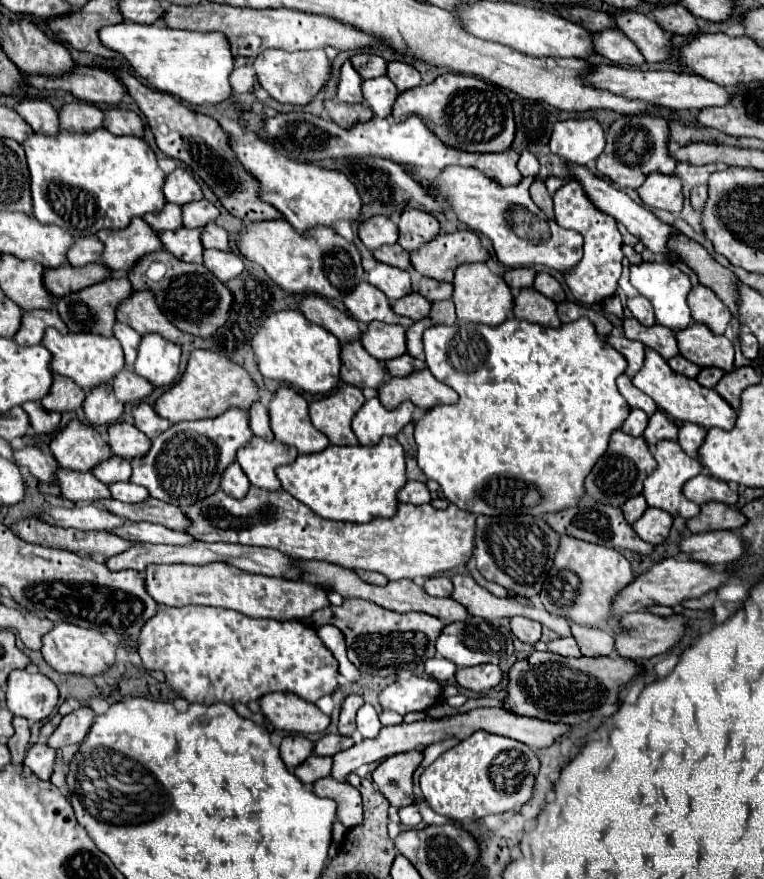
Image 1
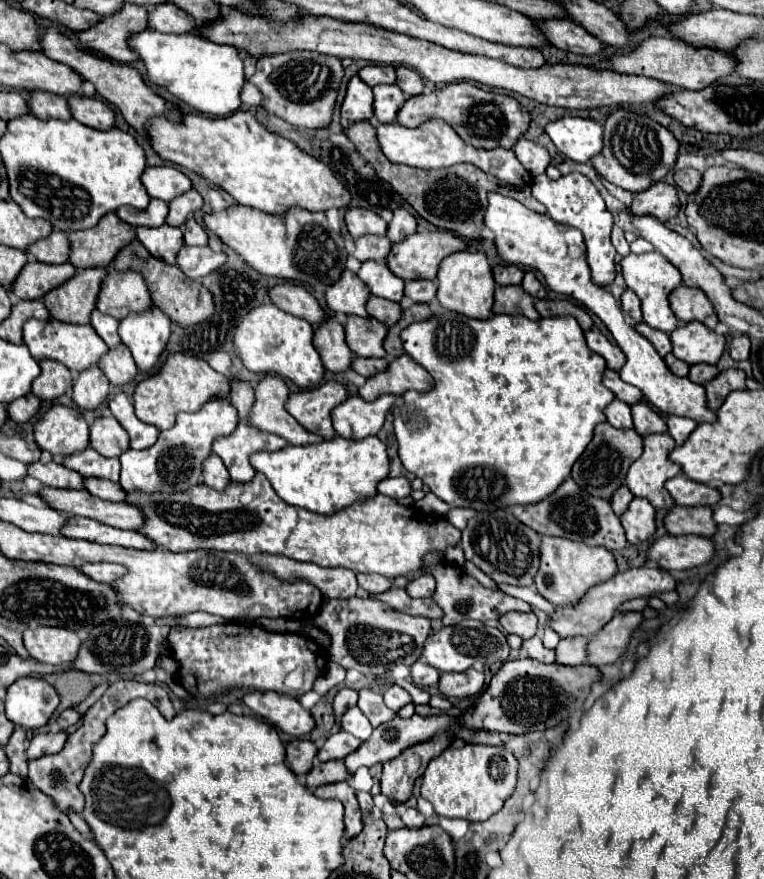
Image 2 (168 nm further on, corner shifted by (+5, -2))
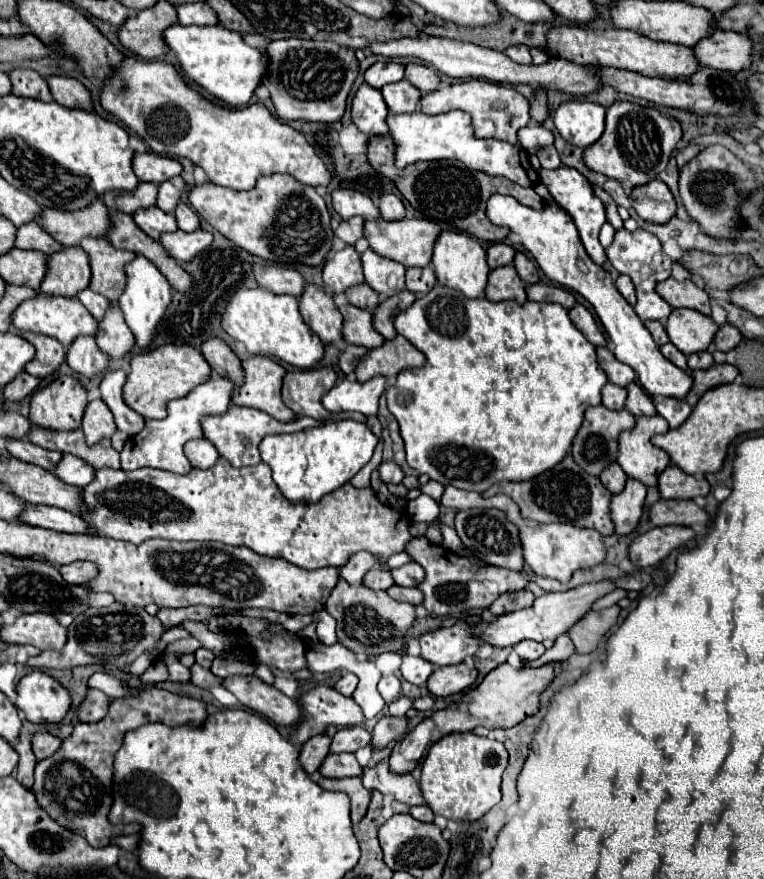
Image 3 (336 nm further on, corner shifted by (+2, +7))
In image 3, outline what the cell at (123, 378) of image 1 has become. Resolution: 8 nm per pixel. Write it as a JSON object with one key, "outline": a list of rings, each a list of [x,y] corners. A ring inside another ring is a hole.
{"outline":[[[110,304],[108,314],[104,314],[104,318],[98,322],[98,332],[94,338],[100,350],[110,358],[122,358],[126,352],[130,352],[130,348],[134,346],[134,334],[124,322],[118,304]]]}

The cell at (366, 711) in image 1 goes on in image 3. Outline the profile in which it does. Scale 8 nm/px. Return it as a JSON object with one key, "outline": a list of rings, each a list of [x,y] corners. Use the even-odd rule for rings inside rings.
{"outline":[[[316,686],[300,696],[300,722],[292,736],[302,746],[308,738],[324,734],[328,726],[356,726],[364,722],[360,706],[330,686]]]}

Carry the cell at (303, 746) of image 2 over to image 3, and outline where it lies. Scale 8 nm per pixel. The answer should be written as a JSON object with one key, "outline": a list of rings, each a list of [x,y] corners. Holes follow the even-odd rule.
{"outline":[[[322,734],[322,736],[310,738],[310,740],[300,748],[300,764],[302,764],[302,768],[304,768],[308,774],[318,772],[320,764],[324,762],[324,758],[326,758],[328,752],[330,752],[330,744],[332,744],[332,738],[328,738],[326,734]]]}

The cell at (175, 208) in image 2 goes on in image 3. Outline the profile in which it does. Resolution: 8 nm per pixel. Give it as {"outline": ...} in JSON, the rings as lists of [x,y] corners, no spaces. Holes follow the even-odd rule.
{"outline":[[[180,176],[160,182],[160,186],[158,186],[158,200],[156,200],[156,206],[158,206],[160,210],[164,210],[164,212],[174,212],[178,200],[180,200],[182,190],[184,190],[184,180],[182,180]]]}

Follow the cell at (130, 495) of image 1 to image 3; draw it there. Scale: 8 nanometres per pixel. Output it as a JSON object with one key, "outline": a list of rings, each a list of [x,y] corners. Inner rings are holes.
{"outline":[[[62,454],[60,466],[56,466],[54,474],[66,484],[86,486],[94,478],[94,468],[72,454]]]}

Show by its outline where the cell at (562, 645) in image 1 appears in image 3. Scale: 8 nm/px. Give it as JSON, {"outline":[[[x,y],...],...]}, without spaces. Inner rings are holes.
{"outline":[[[524,640],[524,642],[518,642],[514,646],[514,652],[522,658],[522,660],[536,660],[544,654],[544,644],[540,642],[532,642],[532,640]]]}

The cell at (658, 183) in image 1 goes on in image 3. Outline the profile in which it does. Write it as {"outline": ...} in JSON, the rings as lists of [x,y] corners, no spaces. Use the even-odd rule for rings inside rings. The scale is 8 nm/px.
{"outline":[[[652,180],[644,186],[636,186],[632,190],[632,202],[636,214],[652,224],[666,224],[676,212],[676,202],[668,186],[660,180]]]}

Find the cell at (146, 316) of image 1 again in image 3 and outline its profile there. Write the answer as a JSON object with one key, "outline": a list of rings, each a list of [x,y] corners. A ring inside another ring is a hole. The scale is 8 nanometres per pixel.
{"outline":[[[84,238],[80,246],[90,256],[90,288],[106,296],[110,302],[118,302],[126,286],[124,266],[134,260],[134,254],[128,250],[112,248],[106,238]]]}

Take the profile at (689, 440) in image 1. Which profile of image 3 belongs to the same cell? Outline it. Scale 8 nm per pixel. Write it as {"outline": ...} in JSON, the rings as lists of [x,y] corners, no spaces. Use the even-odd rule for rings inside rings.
{"outline":[[[654,398],[654,406],[660,416],[664,416],[670,424],[670,428],[680,426],[692,412],[692,408],[678,398]]]}

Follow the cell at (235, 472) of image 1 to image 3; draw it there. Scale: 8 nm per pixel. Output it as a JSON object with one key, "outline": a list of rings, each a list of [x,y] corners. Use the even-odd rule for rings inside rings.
{"outline":[[[204,438],[188,442],[184,446],[184,454],[188,454],[188,460],[196,468],[212,468],[216,464],[216,460],[218,460],[216,448],[208,440],[204,440]]]}

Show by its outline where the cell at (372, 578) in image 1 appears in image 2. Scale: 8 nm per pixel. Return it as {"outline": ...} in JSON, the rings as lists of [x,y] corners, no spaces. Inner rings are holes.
{"outline":[[[357,573],[357,583],[363,587],[367,593],[383,593],[391,587],[391,579],[385,579],[383,575],[361,575]]]}

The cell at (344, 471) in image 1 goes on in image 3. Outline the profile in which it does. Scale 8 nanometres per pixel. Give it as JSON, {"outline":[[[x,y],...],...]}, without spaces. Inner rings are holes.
{"outline":[[[334,420],[320,426],[292,432],[270,434],[260,442],[260,456],[272,470],[272,478],[280,492],[292,502],[316,502],[324,494],[344,486],[372,458],[378,438],[372,430],[354,420]]]}

